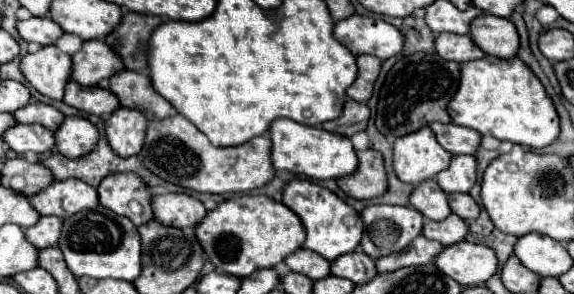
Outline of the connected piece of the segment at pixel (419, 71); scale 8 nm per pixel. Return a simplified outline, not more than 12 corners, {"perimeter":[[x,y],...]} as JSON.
{"perimeter":[[409,54],[389,70],[375,126],[387,138],[449,124],[457,62]]}

